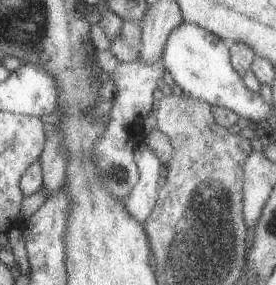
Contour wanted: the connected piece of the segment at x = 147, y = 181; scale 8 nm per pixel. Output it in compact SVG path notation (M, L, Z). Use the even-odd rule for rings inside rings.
M145 136L134 146L132 155L138 170L138 177L131 192L121 200L121 204L129 216L142 224L156 201L161 163L146 145Z

